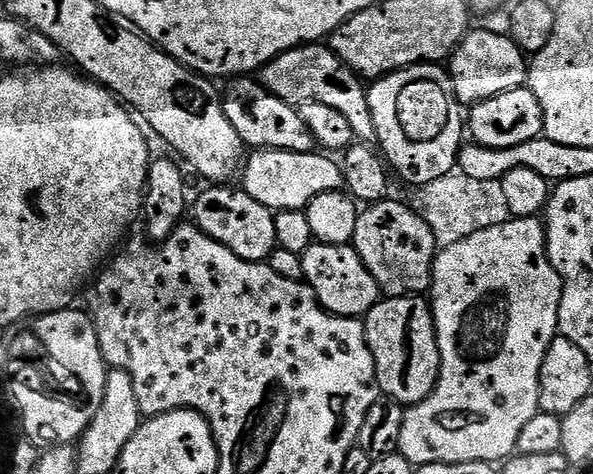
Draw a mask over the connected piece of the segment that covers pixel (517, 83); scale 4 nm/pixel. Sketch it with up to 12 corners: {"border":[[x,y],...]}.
{"border":[[475,28],[451,55],[470,108],[524,89],[529,58],[506,33]]}

